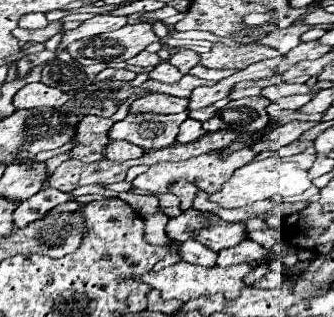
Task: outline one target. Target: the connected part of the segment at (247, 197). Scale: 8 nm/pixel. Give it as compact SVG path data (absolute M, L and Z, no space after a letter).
M274 157L268 159L256 159L240 169L234 171L234 175L216 191L210 195L210 201L226 207L226 209L234 209L234 207L244 207L250 203L256 203L260 199L272 199L272 197L292 197L292 195L300 195L310 187L310 179L308 173L298 169L296 163L292 161L280 161L274 163Z

